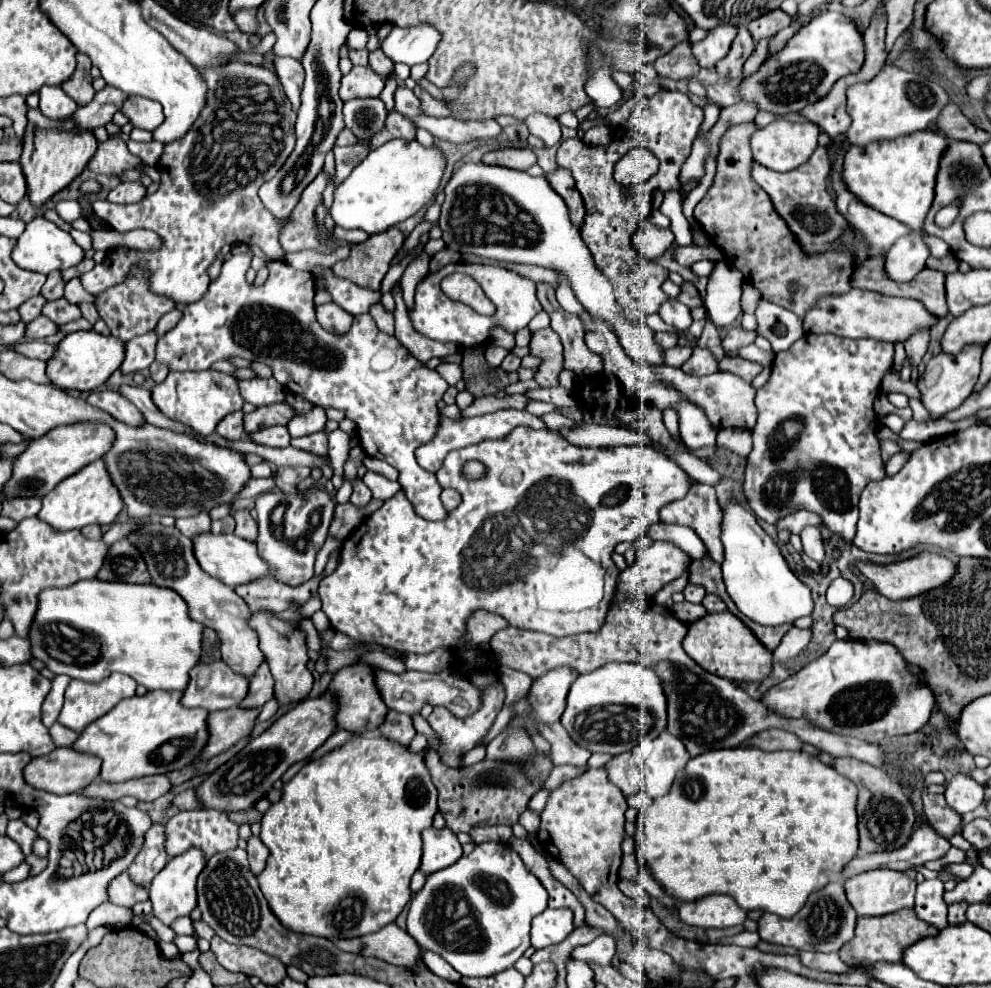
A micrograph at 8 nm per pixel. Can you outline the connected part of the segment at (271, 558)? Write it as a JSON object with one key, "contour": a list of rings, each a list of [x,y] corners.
{"contour":[[[280,490],[266,492],[256,498],[258,512],[258,554],[272,566],[276,580],[298,586],[314,576],[314,558],[322,548],[332,516],[334,504],[326,490],[306,490],[300,494],[284,494]]]}

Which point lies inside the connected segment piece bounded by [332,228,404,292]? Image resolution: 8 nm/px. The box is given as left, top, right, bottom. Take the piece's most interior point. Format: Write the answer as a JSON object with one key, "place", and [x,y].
{"place":[369,261]}

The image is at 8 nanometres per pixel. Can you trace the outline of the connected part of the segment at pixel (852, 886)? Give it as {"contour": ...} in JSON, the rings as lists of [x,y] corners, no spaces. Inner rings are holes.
{"contour":[[[870,870],[850,878],[846,884],[846,896],[858,916],[884,916],[902,908],[914,908],[914,892],[916,880],[912,880],[906,872],[894,870]]]}

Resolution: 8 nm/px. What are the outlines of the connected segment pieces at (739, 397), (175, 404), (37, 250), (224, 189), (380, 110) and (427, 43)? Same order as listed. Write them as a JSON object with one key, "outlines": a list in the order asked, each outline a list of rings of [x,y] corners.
{"outlines":[[[[642,364],[638,368],[636,376],[638,376],[638,386],[640,388],[646,388],[650,382],[656,382],[656,380],[668,382],[688,402],[700,406],[706,412],[706,416],[712,422],[712,426],[716,426],[718,430],[720,428],[744,428],[744,430],[752,430],[754,424],[756,424],[756,418],[758,418],[758,412],[756,412],[756,406],[754,406],[756,388],[750,382],[742,380],[740,376],[736,376],[736,374],[718,370],[716,374],[700,376],[698,378],[698,376],[688,376],[680,368],[672,368],[672,366],[666,366],[666,364],[662,364],[662,366]]],[[[218,370],[170,372],[164,382],[160,382],[152,388],[152,402],[164,416],[192,428],[196,434],[202,434],[202,436],[210,436],[214,432],[216,424],[226,414],[242,410],[242,404],[244,404],[242,396],[240,396],[238,380],[234,376],[228,376]]],[[[38,216],[32,222],[26,224],[24,234],[18,238],[18,244],[12,252],[14,262],[24,268],[24,270],[32,270],[32,272],[40,272],[40,274],[48,274],[55,270],[66,270],[70,266],[76,266],[84,260],[84,250],[72,240],[72,236],[64,230],[60,230],[56,224],[52,224],[50,220]]],[[[232,64],[222,66],[216,70],[200,70],[204,74],[204,80],[208,82],[208,106],[202,110],[198,122],[188,130],[180,142],[170,142],[164,146],[164,154],[160,156],[160,174],[162,174],[162,186],[156,194],[150,194],[142,198],[136,204],[128,206],[116,206],[106,200],[96,200],[92,204],[94,212],[110,224],[112,230],[128,232],[136,228],[154,230],[162,236],[164,244],[158,252],[140,252],[132,248],[114,248],[108,254],[108,262],[96,264],[92,272],[86,272],[80,276],[84,290],[90,294],[100,294],[116,282],[124,282],[128,278],[132,268],[142,268],[150,274],[148,288],[154,294],[172,298],[174,302],[192,304],[198,302],[206,292],[210,284],[208,268],[214,264],[218,252],[226,244],[236,242],[250,242],[256,244],[268,258],[282,260],[286,254],[280,244],[280,232],[286,226],[286,220],[278,220],[270,210],[264,208],[264,204],[258,198],[258,188],[276,176],[276,172],[282,168],[286,158],[290,156],[294,148],[294,122],[296,112],[292,110],[292,104],[288,96],[282,90],[280,80],[260,68],[260,66],[244,66],[244,64]]],[[[380,98],[348,100],[344,104],[344,124],[354,132],[358,142],[352,146],[346,146],[346,148],[352,148],[352,156],[336,164],[360,164],[370,152],[370,138],[384,128],[386,116],[388,112]]],[[[422,22],[412,28],[394,26],[382,44],[382,52],[392,62],[414,66],[428,62],[428,58],[436,52],[440,40],[442,40],[440,30],[428,22]]]]}

